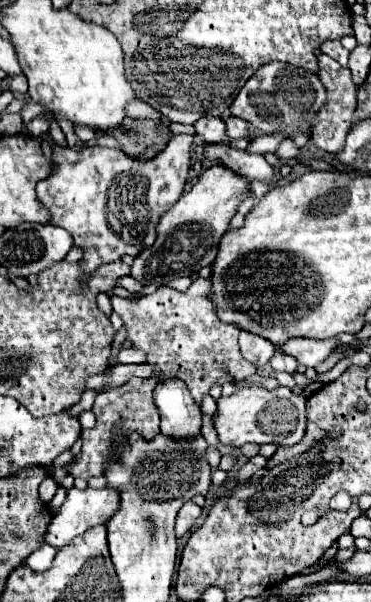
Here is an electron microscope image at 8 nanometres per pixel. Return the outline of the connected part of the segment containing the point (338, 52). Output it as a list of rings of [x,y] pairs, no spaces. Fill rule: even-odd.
[[[333,40],[333,42],[323,42],[323,44],[319,46],[319,50],[321,50],[323,54],[331,56],[333,60],[337,60],[341,66],[347,66],[347,60],[349,60],[349,50],[345,50],[345,48],[341,46],[341,42],[339,42],[339,40]]]

